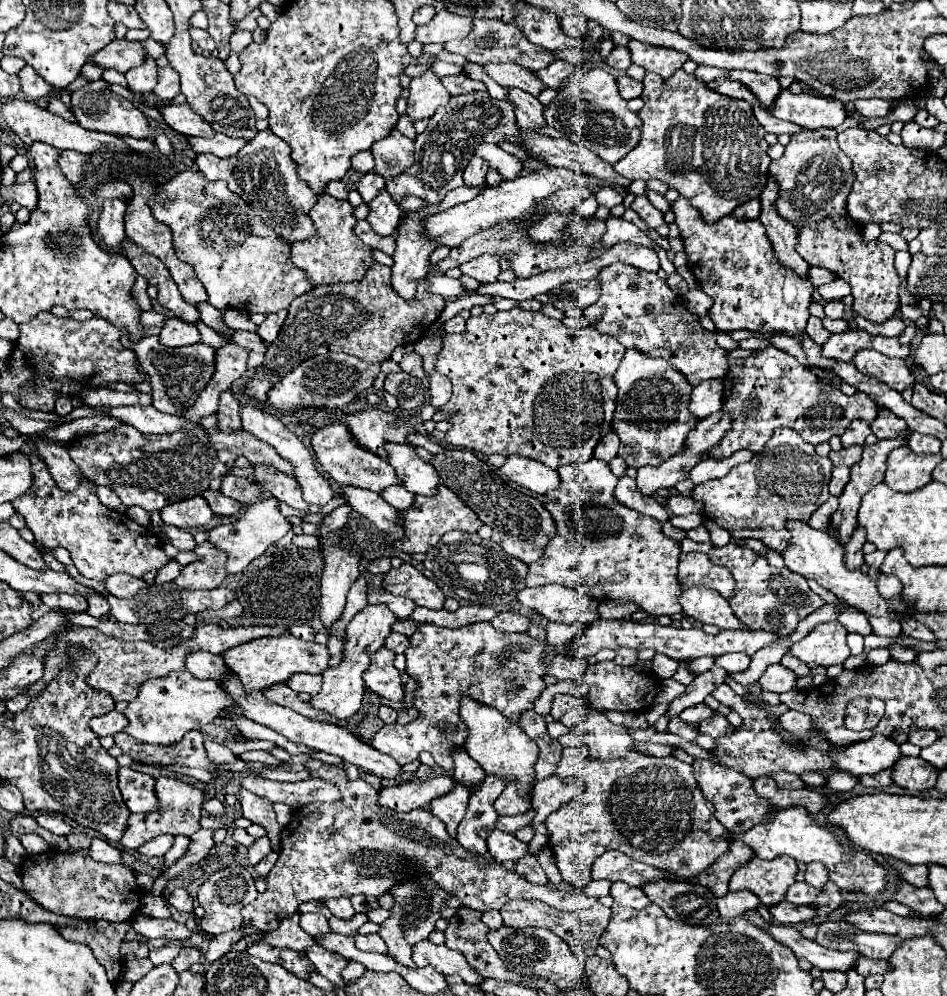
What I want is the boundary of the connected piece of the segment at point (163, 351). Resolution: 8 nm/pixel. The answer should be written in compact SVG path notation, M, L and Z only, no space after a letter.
M154 336L142 338L132 348L134 348L136 358L140 360L144 372L150 374L154 408L158 408L160 412L166 412L166 414L180 414L186 406L192 406L196 402L200 392L206 388L206 384L214 376L216 350L204 342L196 342L190 346L178 346L178 348L164 348L164 346L152 348L152 340L154 340Z

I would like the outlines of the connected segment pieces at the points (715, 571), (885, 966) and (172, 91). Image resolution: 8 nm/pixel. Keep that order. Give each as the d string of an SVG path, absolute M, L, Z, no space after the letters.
M682 554L678 566L678 582L686 586L706 586L720 592L724 598L734 594L734 578L724 566L716 566L706 554Z
M860 956L854 968L860 976L870 976L870 974L884 974L886 970L890 970L888 962L880 962L880 960L872 960L872 958L864 958Z
M164 66L158 72L158 84L154 88L154 94L162 100L172 100L178 94L178 72L172 66Z

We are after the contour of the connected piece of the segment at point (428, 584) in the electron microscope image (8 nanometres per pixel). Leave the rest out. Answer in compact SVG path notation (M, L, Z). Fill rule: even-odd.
M408 562L388 572L382 580L382 588L398 596L412 598L418 606L426 606L432 610L438 610L444 604L442 590Z

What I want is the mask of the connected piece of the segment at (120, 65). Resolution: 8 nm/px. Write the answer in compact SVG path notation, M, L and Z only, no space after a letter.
M112 40L102 50L92 54L88 60L90 64L96 64L104 70L114 68L118 72L126 72L134 66L140 66L146 58L146 50L138 42L130 40Z

